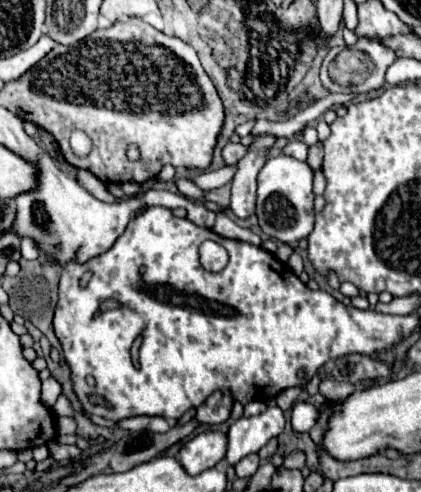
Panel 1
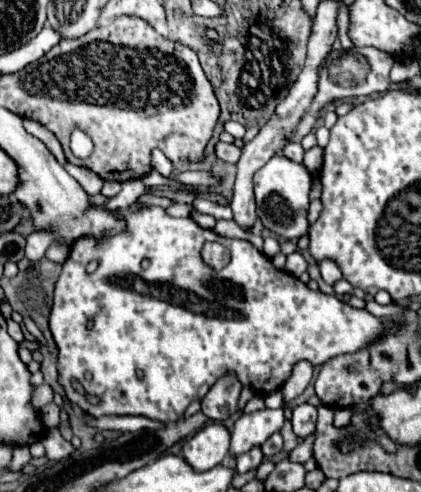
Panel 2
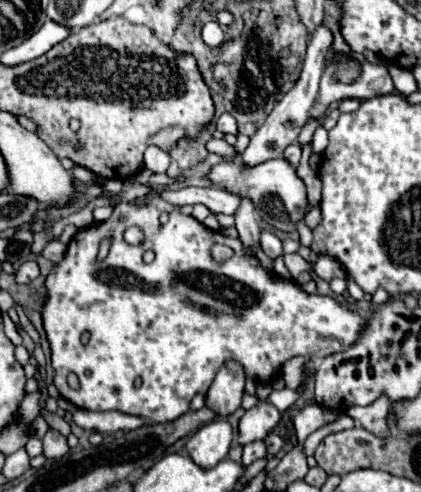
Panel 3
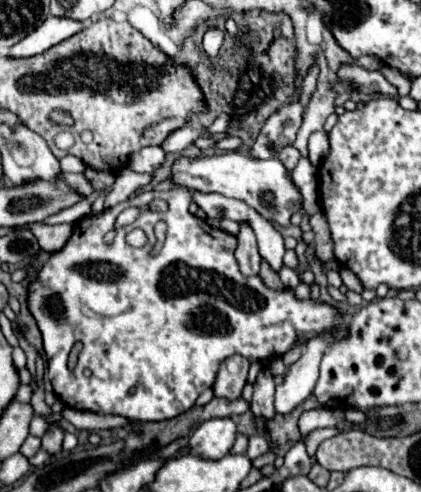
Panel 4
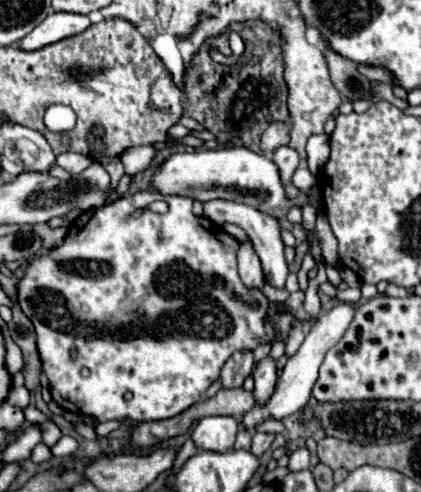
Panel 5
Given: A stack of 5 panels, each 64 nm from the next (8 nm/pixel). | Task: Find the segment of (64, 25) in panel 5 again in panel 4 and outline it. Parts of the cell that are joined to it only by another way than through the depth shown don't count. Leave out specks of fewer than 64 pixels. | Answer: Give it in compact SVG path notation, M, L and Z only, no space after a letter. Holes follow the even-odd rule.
M48 16L44 20L44 24L40 24L34 32L30 32L24 40L20 40L18 44L14 44L8 50L8 56L34 56L34 54L42 54L48 48L56 46L58 42L78 34L82 28L86 28L86 22L80 20L68 20L68 18L58 18L58 16Z

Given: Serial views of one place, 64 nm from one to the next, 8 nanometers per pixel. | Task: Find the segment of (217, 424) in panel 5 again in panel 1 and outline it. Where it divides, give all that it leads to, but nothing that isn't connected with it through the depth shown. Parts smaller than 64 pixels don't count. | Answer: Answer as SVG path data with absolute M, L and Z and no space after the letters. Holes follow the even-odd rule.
M206 430L188 440L180 452L178 460L188 474L196 476L208 468L214 468L226 456L228 438L220 430Z

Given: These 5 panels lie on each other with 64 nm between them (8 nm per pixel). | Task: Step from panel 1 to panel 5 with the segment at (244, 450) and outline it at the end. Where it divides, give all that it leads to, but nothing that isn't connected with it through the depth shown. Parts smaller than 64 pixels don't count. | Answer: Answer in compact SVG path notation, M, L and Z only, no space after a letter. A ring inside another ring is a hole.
M272 356L262 358L256 364L252 376L254 376L254 396L256 396L256 402L266 402L272 396L276 380L278 380L276 360Z

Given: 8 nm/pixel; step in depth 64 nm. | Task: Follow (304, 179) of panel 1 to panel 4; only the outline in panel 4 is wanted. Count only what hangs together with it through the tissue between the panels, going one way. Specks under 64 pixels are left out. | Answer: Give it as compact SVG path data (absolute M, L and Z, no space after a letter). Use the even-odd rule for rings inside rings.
M238 150L226 152L226 154L214 154L214 156L196 156L196 158L180 156L172 164L170 182L186 190L216 192L236 200L244 200L248 206L260 212L266 220L278 222L278 224L288 224L290 216L294 212L300 212L300 206L302 206L302 194L292 184L288 170L282 166L278 158L256 160L256 158L250 158L250 154L244 154Z

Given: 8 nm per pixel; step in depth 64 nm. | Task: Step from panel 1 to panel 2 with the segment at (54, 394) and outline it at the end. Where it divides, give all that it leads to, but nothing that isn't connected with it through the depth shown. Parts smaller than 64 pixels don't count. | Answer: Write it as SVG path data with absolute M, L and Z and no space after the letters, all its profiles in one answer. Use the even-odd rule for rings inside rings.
M42 384L42 386L38 386L38 388L34 390L30 404L32 404L32 408L40 410L40 408L46 406L48 402L52 402L52 388L50 388L48 384Z

